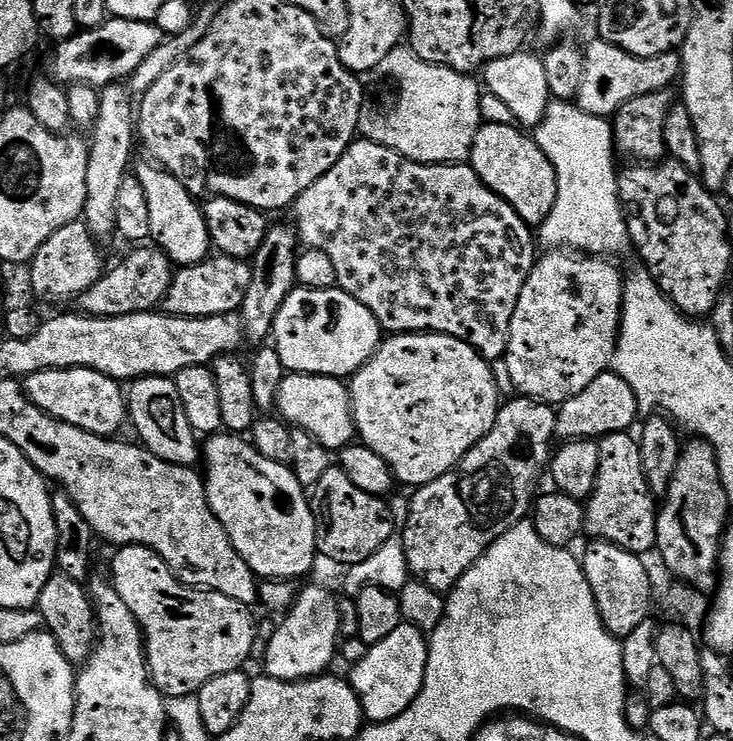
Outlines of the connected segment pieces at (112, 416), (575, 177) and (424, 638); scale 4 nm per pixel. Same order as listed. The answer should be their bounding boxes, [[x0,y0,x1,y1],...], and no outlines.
[[23,368,128,437],[534,100,630,258],[350,622,429,724]]

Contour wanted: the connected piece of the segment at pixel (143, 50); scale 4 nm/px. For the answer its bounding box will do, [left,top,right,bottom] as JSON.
[55,18,161,89]

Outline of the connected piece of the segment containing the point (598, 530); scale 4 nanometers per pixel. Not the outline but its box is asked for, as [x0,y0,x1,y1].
[584,432,658,554]

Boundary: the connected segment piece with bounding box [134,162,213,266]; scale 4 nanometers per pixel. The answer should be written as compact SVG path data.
M137 163L134 175L138 182L142 182L142 190L146 190L146 202L150 202L150 230L155 247L161 248L176 266L197 264L208 259L213 247L203 207L188 193L186 186L178 182L178 178L155 163L147 163Z

